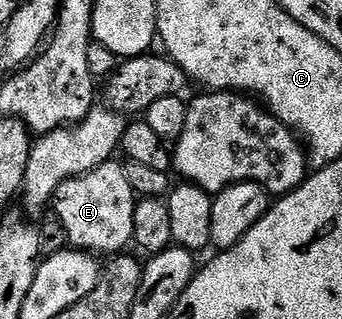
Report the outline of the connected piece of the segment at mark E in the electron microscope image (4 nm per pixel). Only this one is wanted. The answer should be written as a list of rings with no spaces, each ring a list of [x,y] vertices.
[[[110,162],[82,176],[70,176],[53,195],[51,208],[63,226],[66,241],[74,249],[109,258],[124,253],[132,245],[137,202],[138,197],[133,195],[124,167]]]

